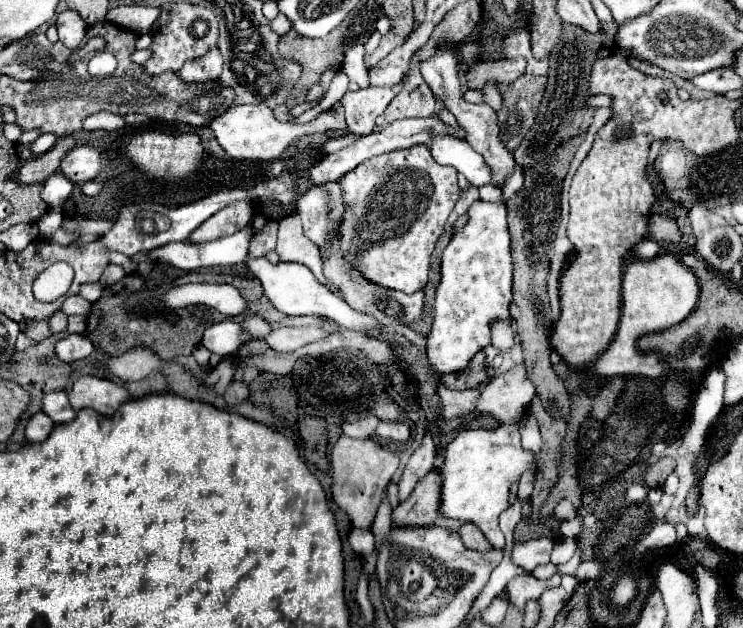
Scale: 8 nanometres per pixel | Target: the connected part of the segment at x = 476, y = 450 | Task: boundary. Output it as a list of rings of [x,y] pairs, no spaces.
[[[516,424],[508,426],[498,426],[496,430],[464,430],[460,432],[444,450],[442,462],[436,464],[436,472],[440,474],[440,516],[452,518],[452,520],[462,520],[462,522],[472,522],[476,524],[486,538],[492,542],[494,548],[504,548],[504,534],[498,528],[498,516],[510,506],[508,496],[510,496],[510,486],[512,482],[520,480],[522,472],[532,464],[532,454],[522,450],[520,446],[520,432]]]

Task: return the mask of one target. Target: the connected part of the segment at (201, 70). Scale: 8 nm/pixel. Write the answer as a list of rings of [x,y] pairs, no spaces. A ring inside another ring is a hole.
[[[218,48],[210,50],[206,58],[198,58],[198,62],[188,62],[178,78],[182,82],[216,82],[222,74],[222,54]]]

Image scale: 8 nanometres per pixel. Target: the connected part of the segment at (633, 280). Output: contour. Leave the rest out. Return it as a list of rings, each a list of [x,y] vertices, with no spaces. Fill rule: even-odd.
[[[672,254],[658,256],[654,260],[636,260],[632,262],[622,278],[622,312],[624,312],[624,322],[616,332],[616,338],[608,344],[608,348],[598,356],[594,362],[590,362],[584,370],[598,374],[598,376],[648,376],[648,378],[658,378],[666,372],[666,366],[662,364],[662,358],[658,352],[640,352],[636,342],[642,334],[658,332],[664,330],[666,326],[682,322],[692,308],[696,306],[698,300],[698,280],[690,270],[684,266],[678,266],[678,258]]]

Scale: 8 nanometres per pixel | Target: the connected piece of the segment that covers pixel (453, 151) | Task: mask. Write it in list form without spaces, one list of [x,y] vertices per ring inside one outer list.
[[[432,134],[430,152],[438,164],[456,168],[472,186],[480,188],[482,184],[490,184],[490,168],[468,142],[444,134]]]

